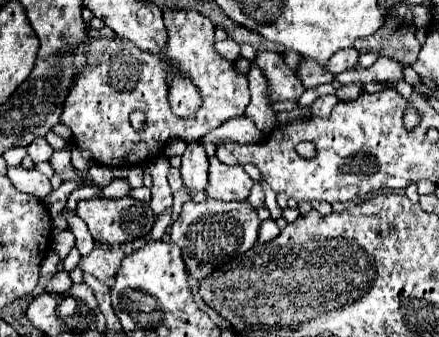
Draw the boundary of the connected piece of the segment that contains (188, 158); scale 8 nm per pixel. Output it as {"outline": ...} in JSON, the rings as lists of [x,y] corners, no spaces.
{"outline":[[[189,142],[187,150],[181,158],[183,158],[183,164],[181,164],[183,184],[191,190],[205,190],[209,160],[205,156],[203,146],[197,142]]]}

